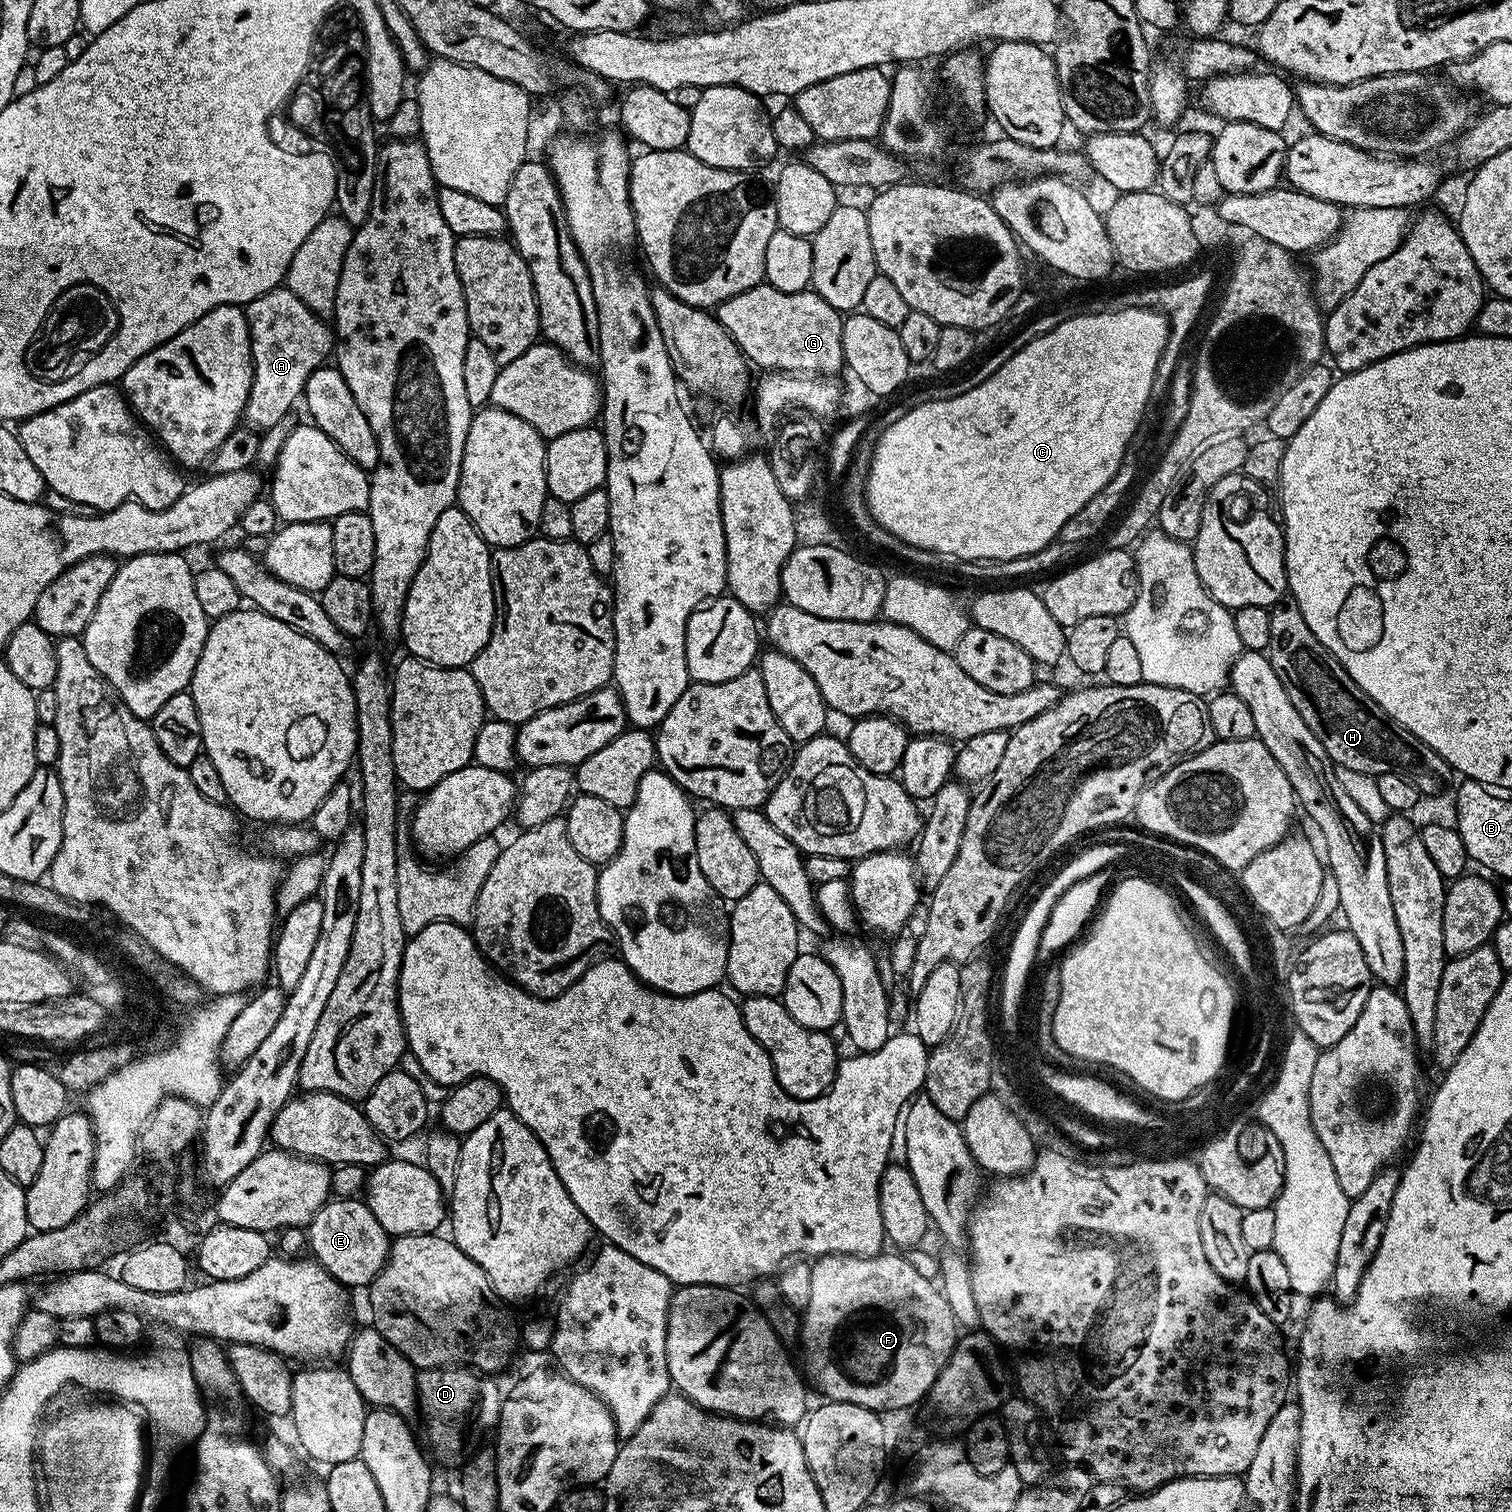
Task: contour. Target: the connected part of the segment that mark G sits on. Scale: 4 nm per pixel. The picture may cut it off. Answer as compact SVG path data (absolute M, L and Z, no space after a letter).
M761 282L750 290L738 294L729 300L716 305L714 315L734 338L736 345L744 352L744 357L760 370L775 370L793 374L819 374L829 378L835 377L839 368L845 367L844 351L842 350L842 326L844 321L830 302L826 302L815 290L803 292L783 292L774 285Z

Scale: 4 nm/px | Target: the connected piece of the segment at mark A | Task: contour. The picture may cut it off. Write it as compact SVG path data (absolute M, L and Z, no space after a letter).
M287 286L254 298L246 311L252 343L252 386L242 420L253 430L263 430L297 407L296 400L298 404L303 397L310 374L329 363L334 352L334 328Z

